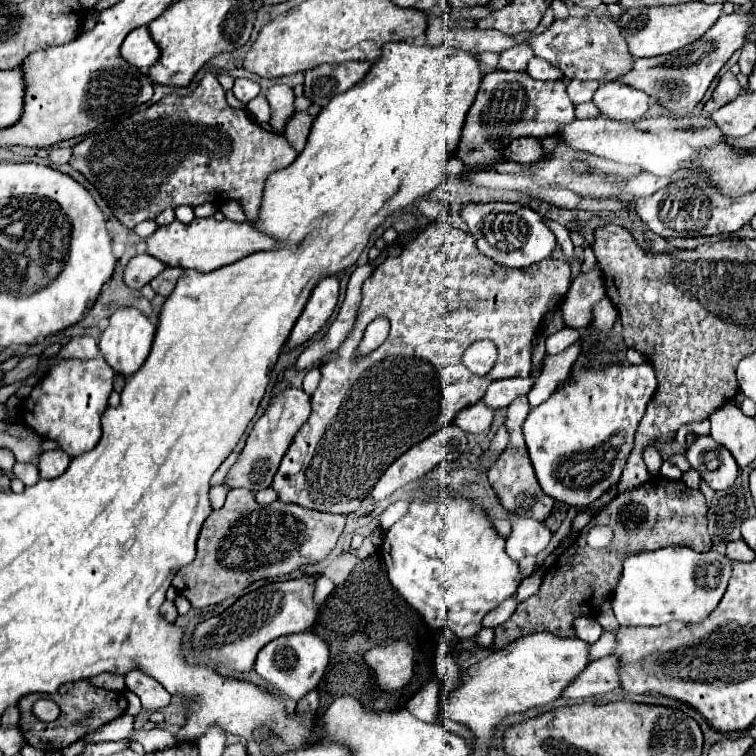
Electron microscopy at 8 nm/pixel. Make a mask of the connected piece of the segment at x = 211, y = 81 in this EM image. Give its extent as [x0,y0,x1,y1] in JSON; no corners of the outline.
[70,74,298,230]

